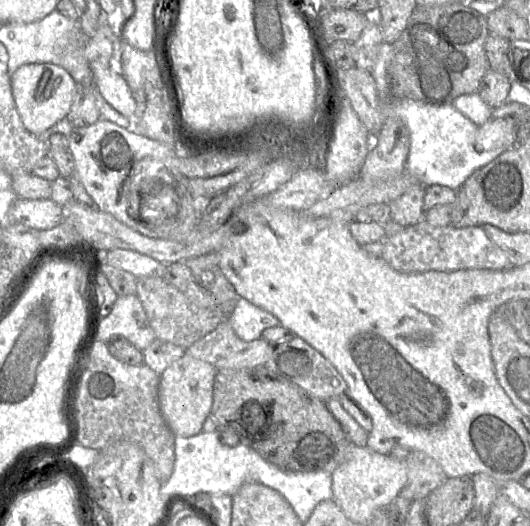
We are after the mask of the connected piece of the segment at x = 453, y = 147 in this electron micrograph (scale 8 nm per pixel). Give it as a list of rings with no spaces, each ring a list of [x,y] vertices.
[[[382,42],[370,72],[377,88],[384,123],[386,118],[399,118],[408,128],[410,150],[406,172],[425,187],[441,185],[458,191],[475,171],[492,162],[503,150],[477,152],[475,139],[478,126],[452,105],[433,106],[409,98],[394,97],[389,76],[392,57],[393,45]]]

